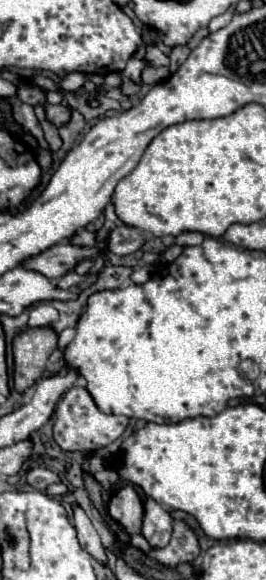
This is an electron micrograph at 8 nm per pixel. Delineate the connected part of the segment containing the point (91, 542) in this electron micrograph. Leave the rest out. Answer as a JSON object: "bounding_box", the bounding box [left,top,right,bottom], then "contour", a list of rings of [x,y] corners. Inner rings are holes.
{"bounding_box":[72,503,108,563],"contour":[[[74,503],[74,505],[72,505],[72,511],[74,511],[74,527],[76,527],[76,531],[78,531],[78,541],[80,541],[80,545],[82,545],[92,557],[96,557],[98,561],[108,563],[106,551],[104,551],[104,547],[102,547],[102,543],[100,543],[100,535],[98,535],[96,529],[92,527],[92,523],[90,523],[90,519],[86,517],[86,513],[82,511],[82,507]]]}

